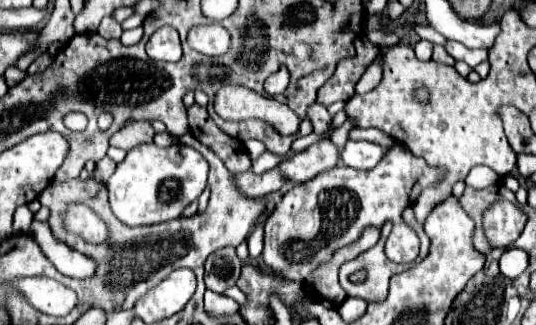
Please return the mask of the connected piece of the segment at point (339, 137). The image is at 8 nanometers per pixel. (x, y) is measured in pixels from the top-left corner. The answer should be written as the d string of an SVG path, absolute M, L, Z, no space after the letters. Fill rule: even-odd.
M349 119L339 127L339 129L335 129L335 133L331 135L331 141L335 141L335 145L339 143L341 147L347 143L347 133L353 129L353 125L349 125Z

